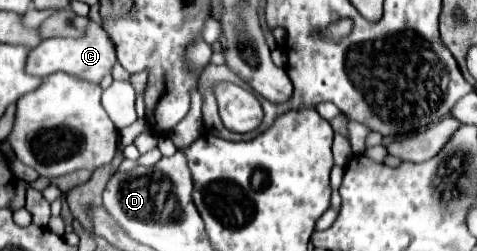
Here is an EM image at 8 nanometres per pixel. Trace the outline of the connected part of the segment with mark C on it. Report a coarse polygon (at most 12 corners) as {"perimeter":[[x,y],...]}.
{"perimeter":[[89,20],[79,38],[47,38],[27,72],[75,74],[99,84],[117,60],[111,38]]}

